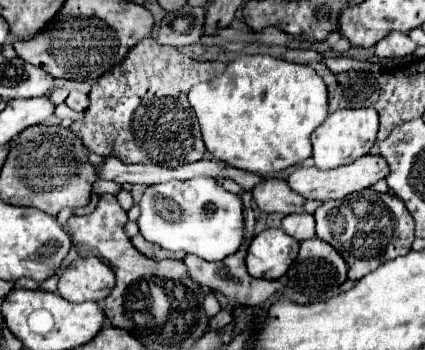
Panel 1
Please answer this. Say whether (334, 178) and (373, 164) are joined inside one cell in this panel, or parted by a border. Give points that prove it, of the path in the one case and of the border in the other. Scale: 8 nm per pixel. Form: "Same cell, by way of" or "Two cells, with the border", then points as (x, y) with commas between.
Same cell, by way of (353, 173)

